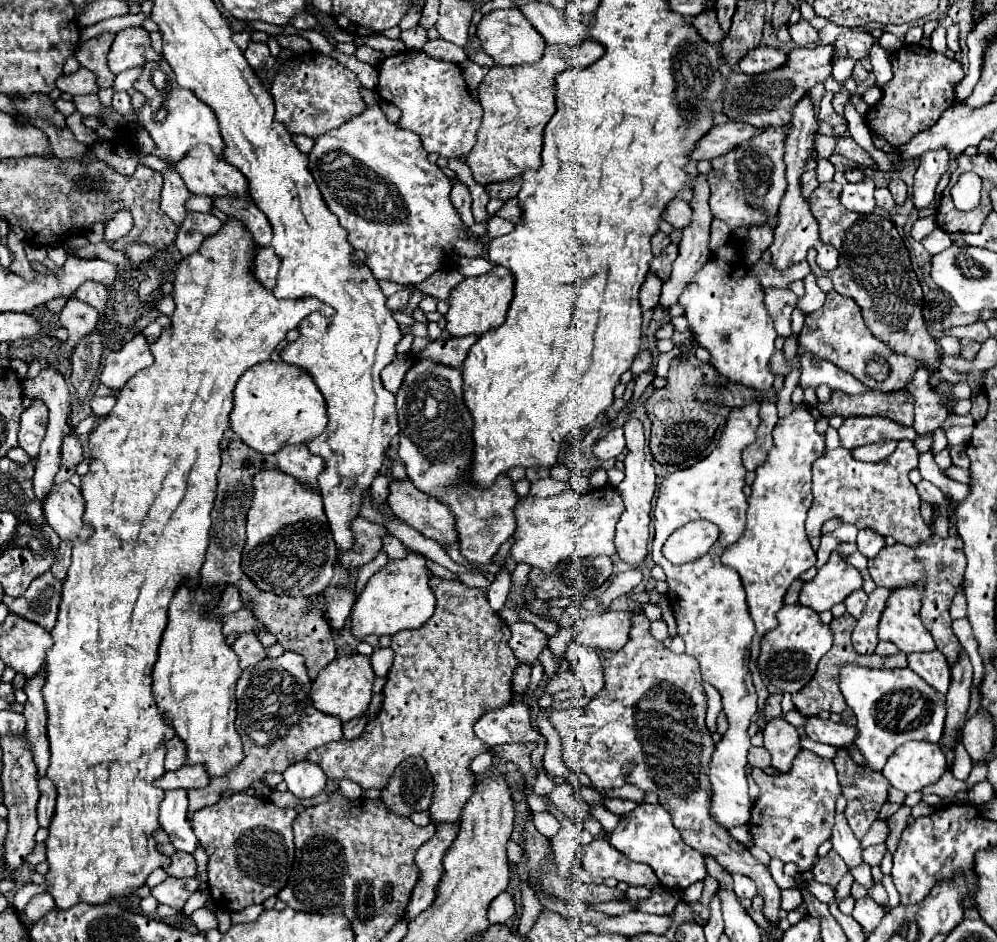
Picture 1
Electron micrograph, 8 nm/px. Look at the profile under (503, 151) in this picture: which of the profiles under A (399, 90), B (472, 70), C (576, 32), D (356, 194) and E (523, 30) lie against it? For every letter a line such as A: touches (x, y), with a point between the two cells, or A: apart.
A: touches (477, 128)
B: touches (482, 79)
C: touches (566, 45)
D: apart
E: touches (524, 63)

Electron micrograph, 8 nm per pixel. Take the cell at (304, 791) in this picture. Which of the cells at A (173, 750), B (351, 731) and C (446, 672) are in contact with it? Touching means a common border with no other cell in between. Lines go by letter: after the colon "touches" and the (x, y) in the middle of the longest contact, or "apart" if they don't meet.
A: apart
B: apart
C: touches (318, 765)

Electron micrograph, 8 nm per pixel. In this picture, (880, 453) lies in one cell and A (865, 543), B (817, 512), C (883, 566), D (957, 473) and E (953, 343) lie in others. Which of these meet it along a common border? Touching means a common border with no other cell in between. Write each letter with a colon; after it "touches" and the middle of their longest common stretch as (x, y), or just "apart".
A: apart
B: touches (875, 461)
C: apart
D: apart
E: apart

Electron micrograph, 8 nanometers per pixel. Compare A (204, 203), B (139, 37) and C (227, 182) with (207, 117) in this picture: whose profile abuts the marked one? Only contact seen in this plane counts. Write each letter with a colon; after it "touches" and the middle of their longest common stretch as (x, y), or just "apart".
A: apart
B: touches (152, 60)
C: touches (196, 147)

